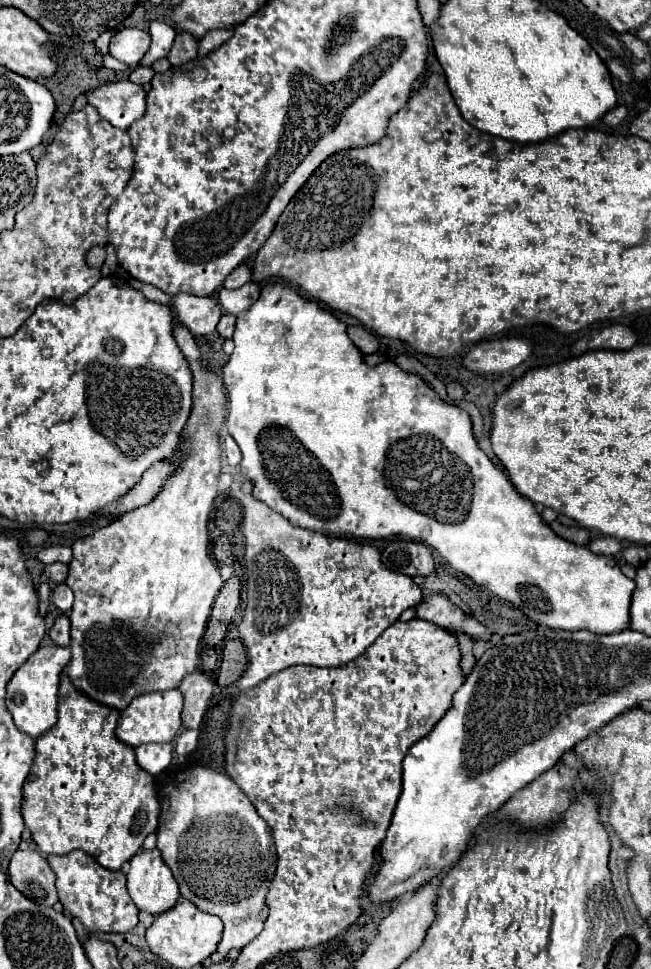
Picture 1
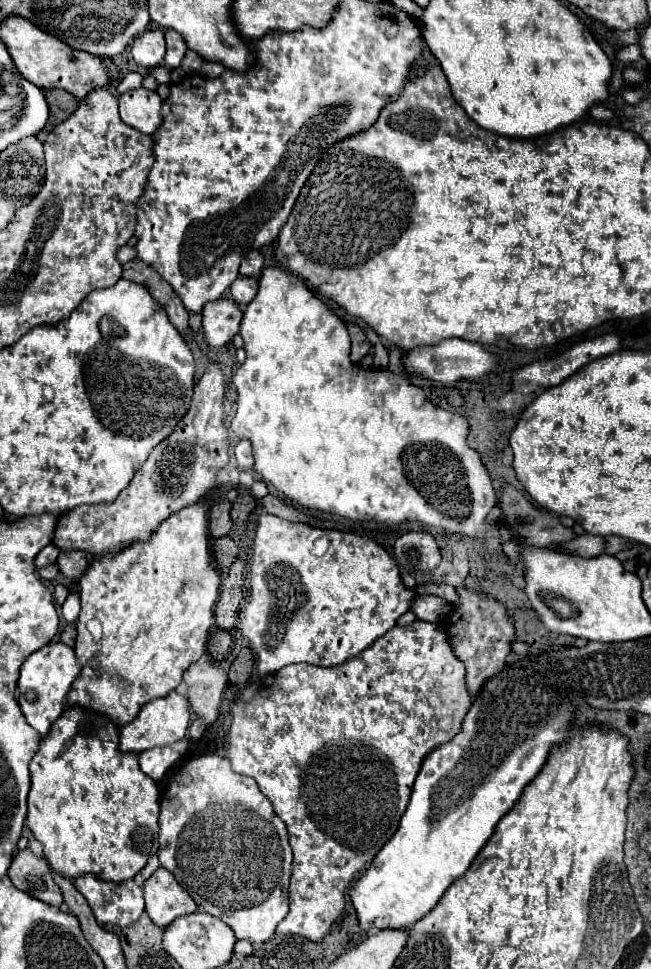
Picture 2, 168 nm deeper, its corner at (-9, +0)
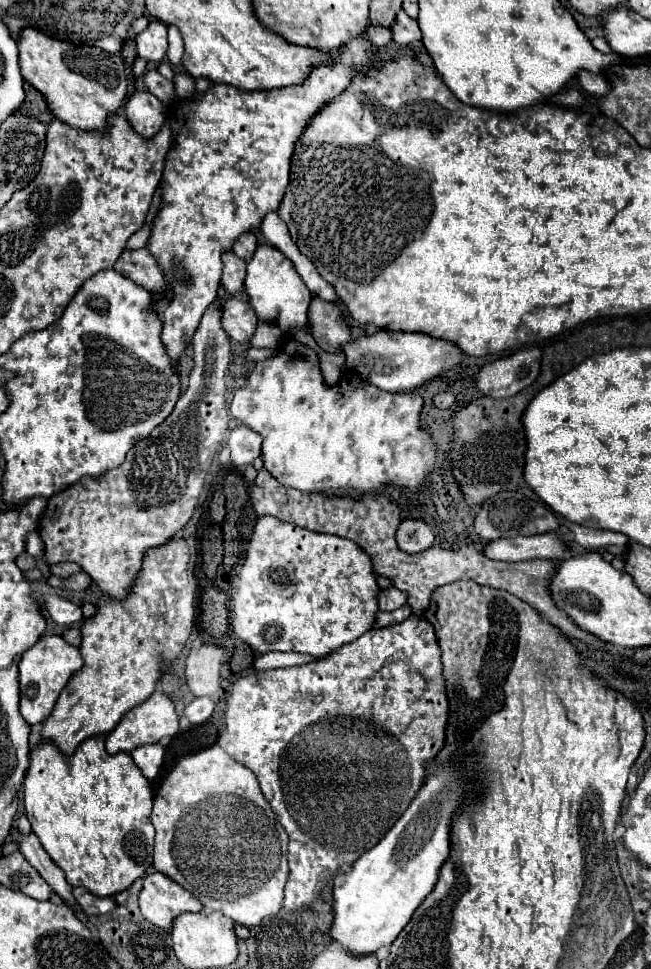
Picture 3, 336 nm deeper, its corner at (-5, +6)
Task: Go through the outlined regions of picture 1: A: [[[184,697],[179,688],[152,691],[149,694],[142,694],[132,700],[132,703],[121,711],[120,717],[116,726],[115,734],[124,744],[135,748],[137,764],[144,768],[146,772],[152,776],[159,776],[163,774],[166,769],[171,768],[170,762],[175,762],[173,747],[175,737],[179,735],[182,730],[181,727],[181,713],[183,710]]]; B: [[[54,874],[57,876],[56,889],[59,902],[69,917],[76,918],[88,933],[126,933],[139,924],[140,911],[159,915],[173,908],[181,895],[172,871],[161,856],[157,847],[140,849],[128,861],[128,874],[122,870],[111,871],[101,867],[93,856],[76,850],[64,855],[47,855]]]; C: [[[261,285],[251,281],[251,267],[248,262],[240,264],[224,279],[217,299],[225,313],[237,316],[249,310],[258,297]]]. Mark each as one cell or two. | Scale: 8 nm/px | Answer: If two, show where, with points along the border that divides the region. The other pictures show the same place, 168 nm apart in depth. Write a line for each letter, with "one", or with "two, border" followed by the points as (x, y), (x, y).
A: two, border (173, 744), (170, 742), (149, 742), (141, 743), (135, 748)
B: two, border (125, 875), (127, 894), (141, 910)
C: two, border (250, 281), (235, 288), (222, 287)

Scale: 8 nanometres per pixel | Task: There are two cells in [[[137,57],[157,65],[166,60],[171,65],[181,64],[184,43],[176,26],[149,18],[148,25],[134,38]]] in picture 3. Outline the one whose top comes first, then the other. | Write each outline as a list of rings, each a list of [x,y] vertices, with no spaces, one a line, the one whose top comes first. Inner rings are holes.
[[[149,18],[148,25],[134,38],[137,57],[157,65],[165,60],[168,48],[168,25]]]
[[[168,25],[168,48],[165,60],[171,65],[181,64],[184,54],[184,43],[176,26]]]

